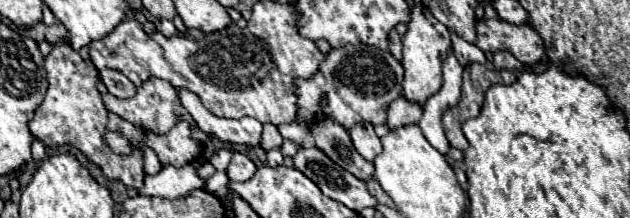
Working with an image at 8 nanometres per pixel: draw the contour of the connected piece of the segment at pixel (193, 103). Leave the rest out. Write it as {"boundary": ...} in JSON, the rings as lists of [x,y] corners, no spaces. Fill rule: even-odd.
{"boundary":[[[180,88],[178,94],[184,108],[192,114],[192,118],[206,134],[214,134],[222,142],[236,142],[236,144],[248,144],[248,146],[256,146],[260,142],[263,124],[256,118],[240,118],[240,120],[218,118],[202,106],[200,98],[194,92]]]}

